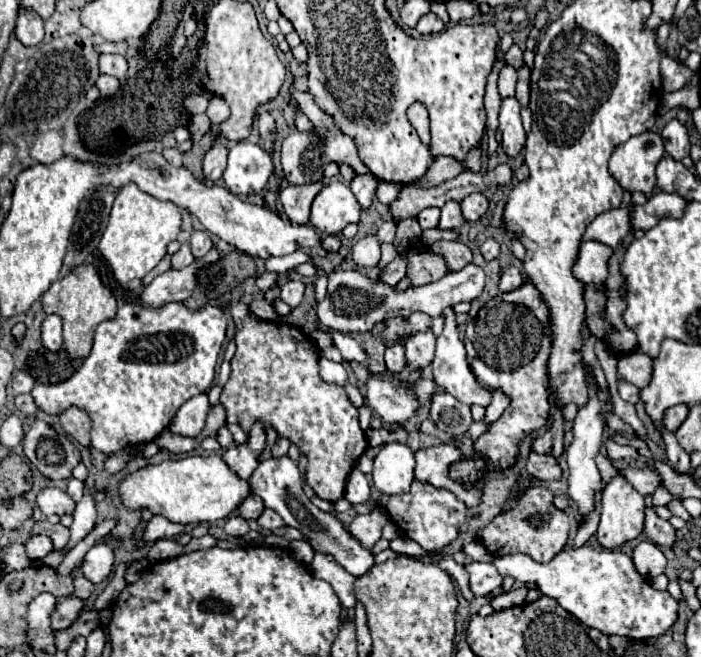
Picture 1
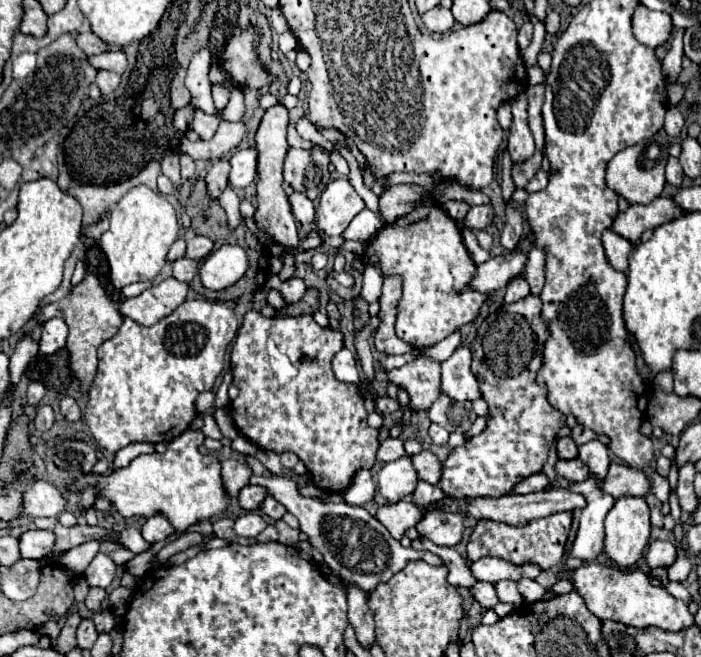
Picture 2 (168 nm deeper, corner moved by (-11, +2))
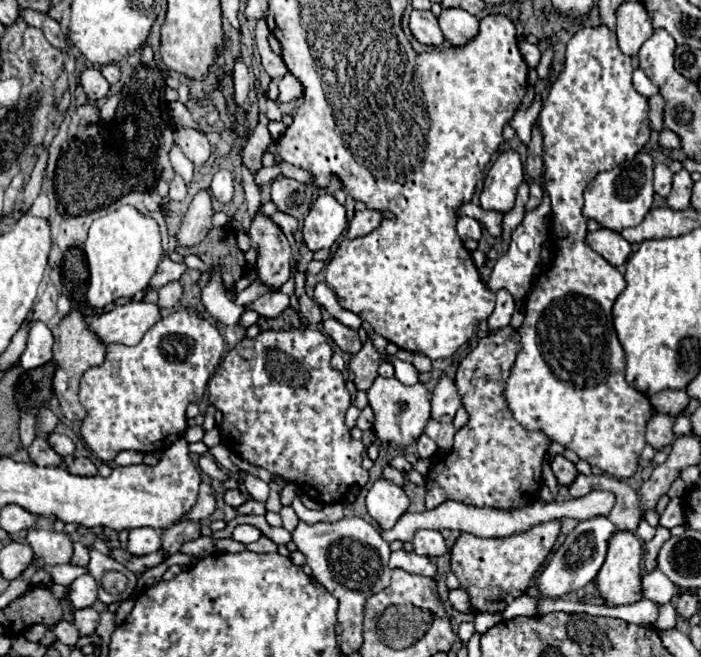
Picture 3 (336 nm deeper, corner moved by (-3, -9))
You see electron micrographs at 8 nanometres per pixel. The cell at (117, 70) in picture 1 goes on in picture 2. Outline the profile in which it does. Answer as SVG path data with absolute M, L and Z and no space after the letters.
M110 50L98 56L90 56L90 64L98 70L112 70L116 74L124 74L124 70L128 68L128 60L122 50Z

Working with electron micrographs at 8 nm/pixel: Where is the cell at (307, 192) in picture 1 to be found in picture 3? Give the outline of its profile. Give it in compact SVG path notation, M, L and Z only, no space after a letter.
M276 211L274 215L270 215L270 219L284 231L284 235L290 235L290 233L294 233L298 229L298 219L294 219L294 217L290 217L290 215L282 213L282 211Z

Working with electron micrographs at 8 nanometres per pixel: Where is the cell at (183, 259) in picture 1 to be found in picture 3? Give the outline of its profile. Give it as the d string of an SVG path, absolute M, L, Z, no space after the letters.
M172 281L172 283L164 285L162 289L158 289L158 295L160 295L158 307L160 309L170 309L170 307L178 305L178 301L182 297L182 285L178 281Z

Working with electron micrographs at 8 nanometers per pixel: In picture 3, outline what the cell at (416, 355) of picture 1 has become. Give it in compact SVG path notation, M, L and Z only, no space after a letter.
M378 377L368 389L368 403L374 411L372 431L376 439L394 445L396 449L406 449L408 445L412 445L424 433L424 427L430 419L430 395L422 383L406 387L398 379Z

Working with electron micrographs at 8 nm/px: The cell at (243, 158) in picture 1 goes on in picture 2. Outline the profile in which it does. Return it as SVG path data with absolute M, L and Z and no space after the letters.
M246 148L238 150L230 158L232 170L230 170L230 184L234 188L248 188L256 178L258 178L258 156L256 148Z

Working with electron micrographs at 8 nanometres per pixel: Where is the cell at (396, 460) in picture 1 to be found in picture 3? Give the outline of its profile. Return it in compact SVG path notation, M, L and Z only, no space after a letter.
M378 479L366 497L366 509L374 521L378 521L380 529L392 529L396 521L408 511L408 497L402 487Z

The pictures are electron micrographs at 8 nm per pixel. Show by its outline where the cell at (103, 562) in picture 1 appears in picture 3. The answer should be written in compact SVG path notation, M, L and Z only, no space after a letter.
M86 573L86 575L80 575L74 579L74 583L70 585L70 591L68 591L68 599L74 609L86 609L86 607L94 605L96 593L98 593L98 583L94 581L92 575Z

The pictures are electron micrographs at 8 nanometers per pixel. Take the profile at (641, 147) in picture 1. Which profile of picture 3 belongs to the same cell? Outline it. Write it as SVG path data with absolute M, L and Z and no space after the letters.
M638 153L634 159L622 163L620 167L614 167L612 171L604 171L604 173L596 175L584 189L582 215L586 219L594 219L602 227L608 227L614 231L622 231L626 227L640 225L644 215L652 207L652 197L654 197L652 171L654 171L652 157L648 153Z

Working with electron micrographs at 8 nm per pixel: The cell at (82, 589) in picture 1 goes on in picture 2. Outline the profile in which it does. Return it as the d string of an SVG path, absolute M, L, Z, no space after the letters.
M90 588L88 596L86 596L86 608L92 612L98 612L102 608L102 600L106 598L106 590L104 588Z

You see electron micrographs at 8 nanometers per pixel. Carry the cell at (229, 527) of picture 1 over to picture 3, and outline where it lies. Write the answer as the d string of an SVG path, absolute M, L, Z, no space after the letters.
M238 525L234 531L232 531L232 539L240 541L240 543L252 543L252 541L258 541L262 537L262 531L254 525Z

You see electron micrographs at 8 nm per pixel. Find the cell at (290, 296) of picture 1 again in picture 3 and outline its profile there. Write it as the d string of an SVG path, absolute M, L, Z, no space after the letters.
M268 291L264 295L260 295L256 301L248 303L246 309L248 311L256 311L260 317L266 319L274 319L276 315L280 315L286 307L290 305L290 297L280 293L280 291Z

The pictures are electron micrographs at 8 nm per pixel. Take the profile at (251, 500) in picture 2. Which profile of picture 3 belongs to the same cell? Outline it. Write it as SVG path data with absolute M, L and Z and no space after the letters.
M228 489L228 491L224 493L224 501L226 501L226 505L230 505L230 507L238 507L238 505L242 505L246 499L248 499L248 497L246 497L244 491L240 491L240 489Z

